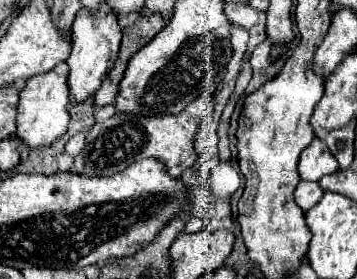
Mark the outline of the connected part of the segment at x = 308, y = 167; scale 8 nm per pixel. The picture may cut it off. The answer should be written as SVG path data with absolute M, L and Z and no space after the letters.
M313 139L311 145L307 145L299 159L299 175L305 181L319 181L323 175L331 175L339 169L339 163L335 161L333 153L327 151L323 141Z

